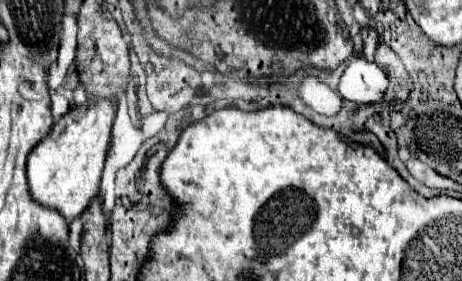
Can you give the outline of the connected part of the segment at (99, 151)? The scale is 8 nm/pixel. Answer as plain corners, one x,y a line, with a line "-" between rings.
96,100
74,106
54,122
50,134
42,138
28,156
26,176
34,202
60,212
68,222
78,218
90,206
100,190
100,176
110,150
114,118
116,104
112,100

